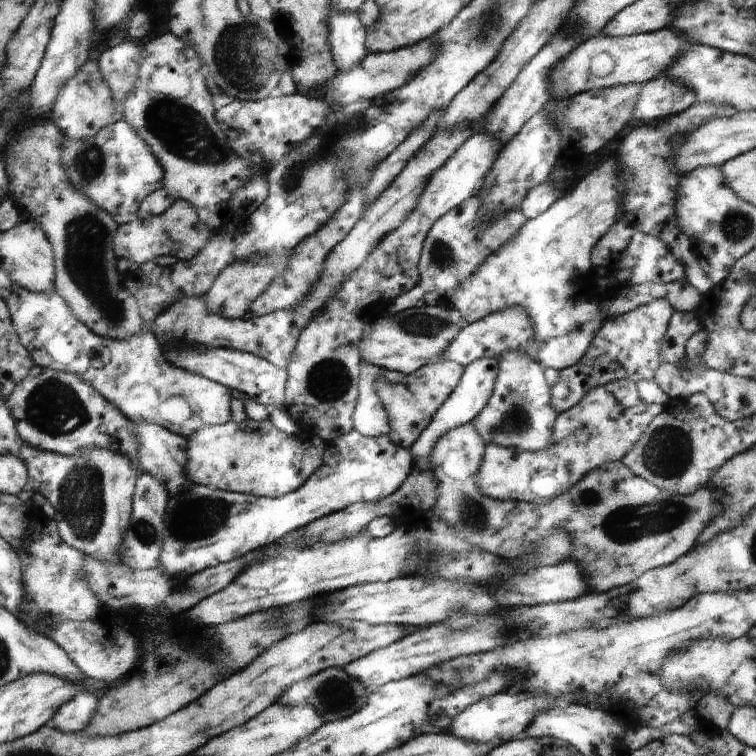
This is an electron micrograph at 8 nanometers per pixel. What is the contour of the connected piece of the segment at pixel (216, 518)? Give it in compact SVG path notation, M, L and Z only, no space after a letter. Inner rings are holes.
M358 432L344 434L344 438L336 438L336 442L328 444L328 454L324 458L324 466L320 466L320 474L312 474L308 482L300 486L296 492L285 493L277 496L252 496L252 494L232 494L213 487L204 485L188 485L183 490L184 494L170 496L167 508L168 530L164 533L164 548L158 568L172 574L172 577L187 579L190 575L202 572L204 569L226 563L243 557L252 551L264 550L280 542L287 534L311 524L314 520L346 509L347 506L358 500L382 500L390 497L392 493L402 486L414 466L414 452L408 447L395 446L391 438L378 436L378 438L364 438Z

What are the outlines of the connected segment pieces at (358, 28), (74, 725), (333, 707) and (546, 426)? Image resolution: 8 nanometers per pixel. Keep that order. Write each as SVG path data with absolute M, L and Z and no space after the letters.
M331 5L330 44L339 72L360 66L371 53L367 31L357 14Z
M81 690L51 717L51 725L67 733L82 733L91 724L98 708L96 696L92 690Z
M328 668L318 674L299 681L298 684L288 689L279 701L284 704L304 704L311 706L320 715L323 722L334 722L342 718L351 717L352 714L367 705L369 688L364 687L359 679L352 678L343 668Z
M508 350L498 359L498 376L494 392L486 406L474 418L476 430L486 444L494 444L516 450L538 452L552 450L556 438L552 438L552 426L559 420L559 412L553 403L552 390L542 365L521 350Z

